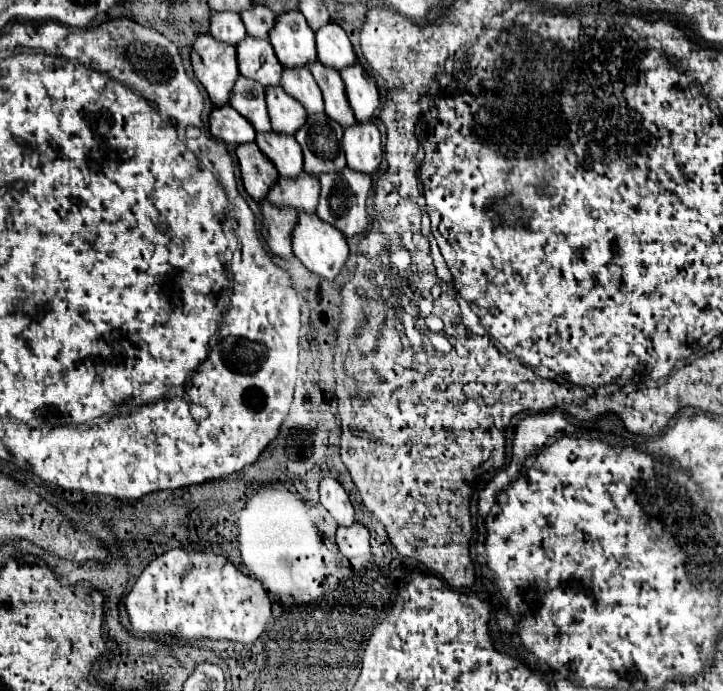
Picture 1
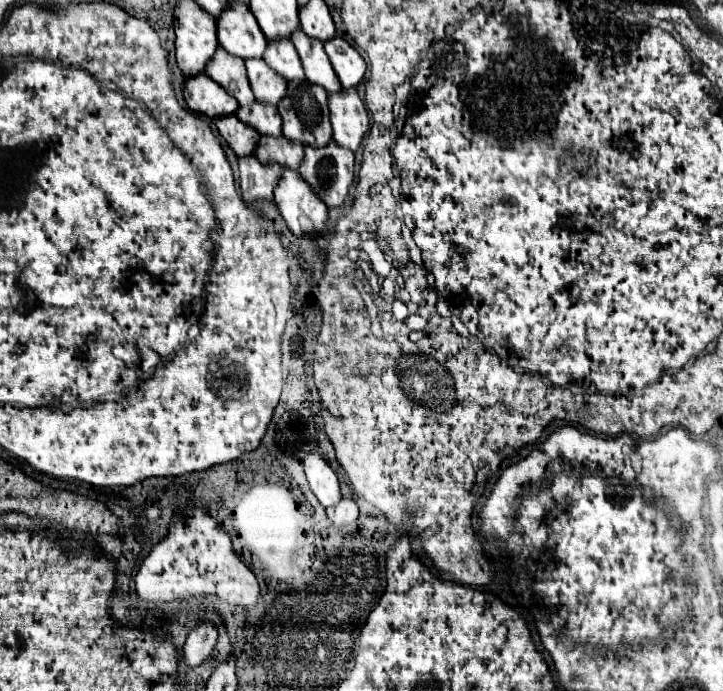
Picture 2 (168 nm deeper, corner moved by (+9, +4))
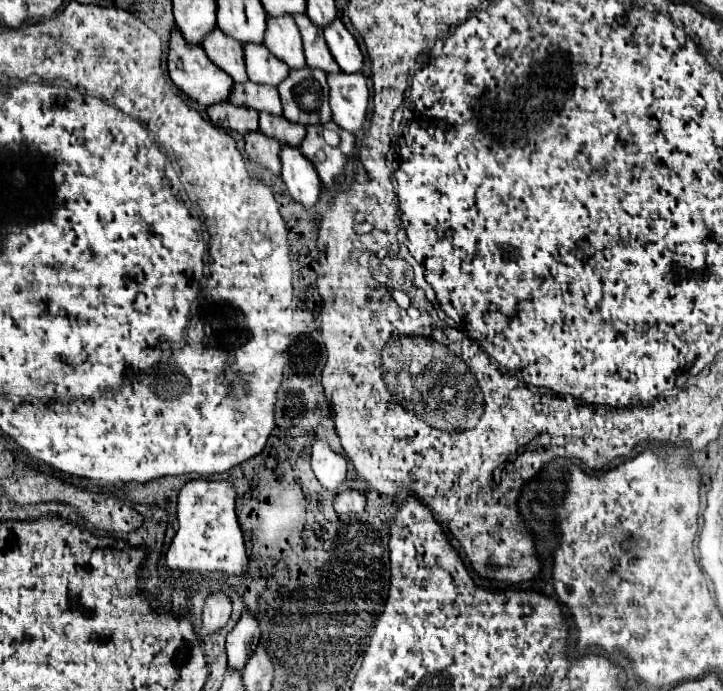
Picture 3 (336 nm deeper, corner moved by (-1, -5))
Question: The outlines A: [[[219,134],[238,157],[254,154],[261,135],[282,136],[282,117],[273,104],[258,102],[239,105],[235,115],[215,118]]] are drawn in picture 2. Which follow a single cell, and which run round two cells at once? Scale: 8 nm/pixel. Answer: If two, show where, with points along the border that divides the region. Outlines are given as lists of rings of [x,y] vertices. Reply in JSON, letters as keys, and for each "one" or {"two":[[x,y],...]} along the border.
{"A":{"two":[[235,116],[251,125],[260,135]]}}

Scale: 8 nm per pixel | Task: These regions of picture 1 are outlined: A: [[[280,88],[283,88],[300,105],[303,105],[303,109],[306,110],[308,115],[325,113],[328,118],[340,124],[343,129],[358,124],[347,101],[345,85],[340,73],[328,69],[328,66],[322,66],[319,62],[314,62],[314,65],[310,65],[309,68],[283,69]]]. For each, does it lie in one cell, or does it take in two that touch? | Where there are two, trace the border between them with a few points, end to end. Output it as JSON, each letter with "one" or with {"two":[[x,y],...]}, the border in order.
{"A":{"two":[[309,68],[311,77],[321,92],[324,112]]}}

